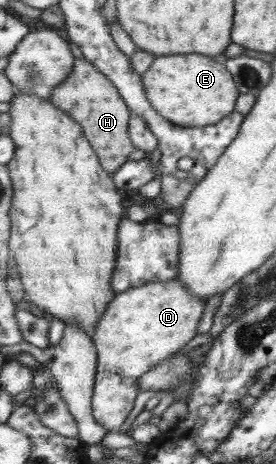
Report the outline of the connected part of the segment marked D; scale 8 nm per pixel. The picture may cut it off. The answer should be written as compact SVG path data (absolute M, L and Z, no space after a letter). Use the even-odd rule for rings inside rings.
M177 280L154 282L120 292L110 301L105 316L92 335L96 346L97 376L93 390L93 417L116 432L134 408L141 377L177 353L197 333L206 300L190 294Z

